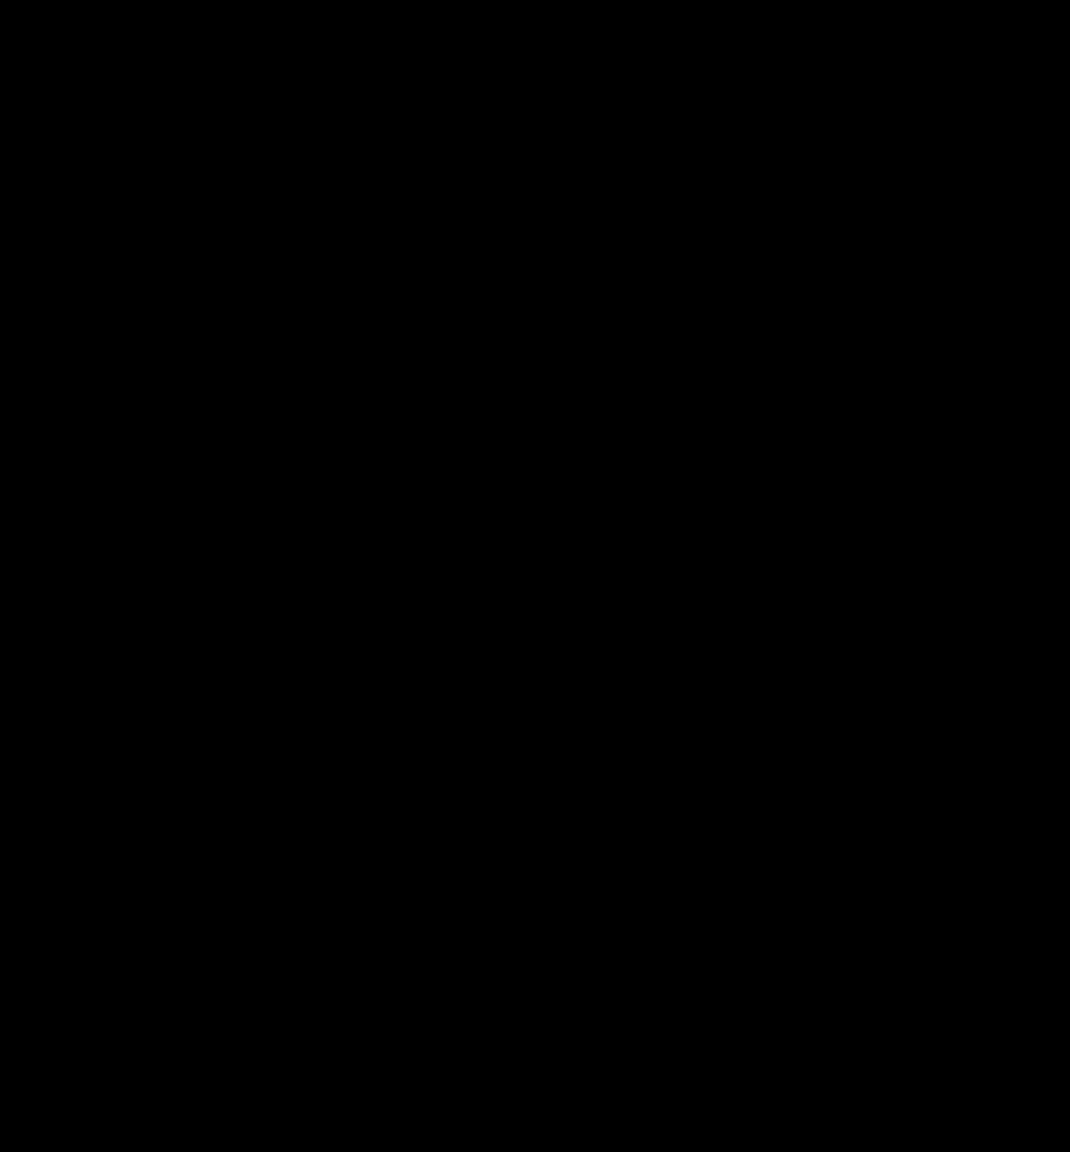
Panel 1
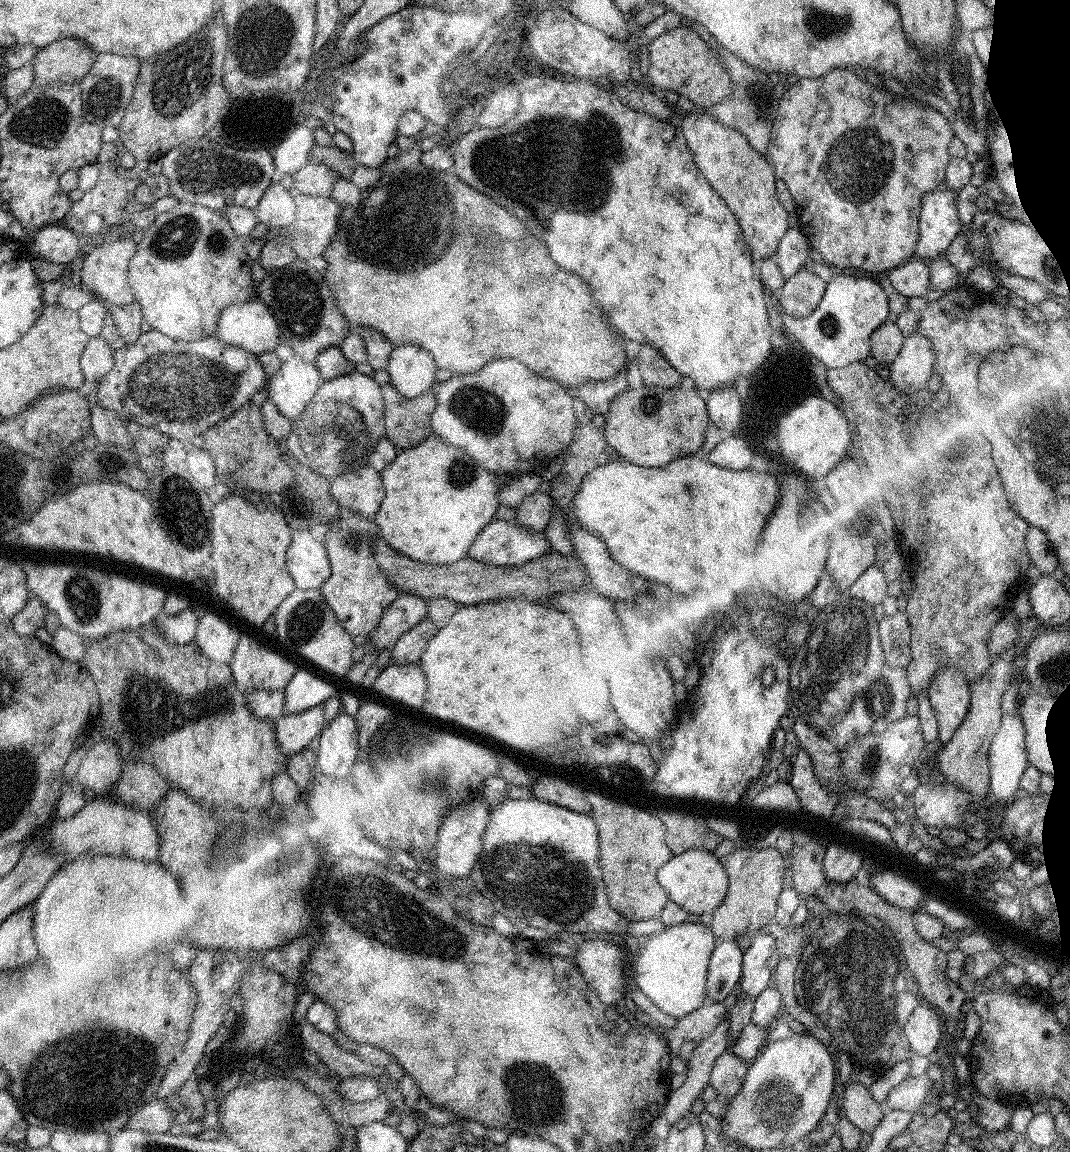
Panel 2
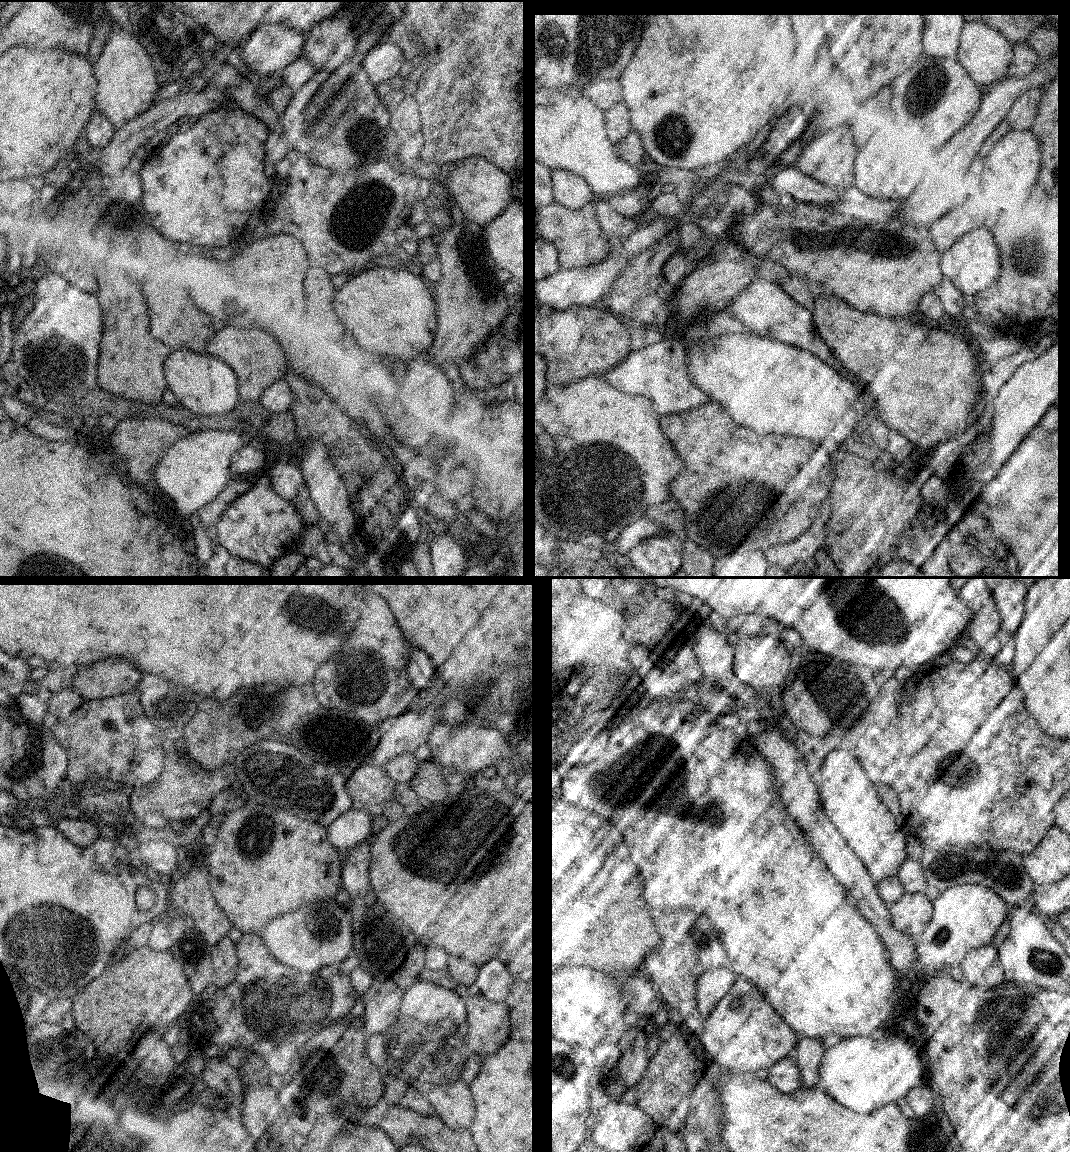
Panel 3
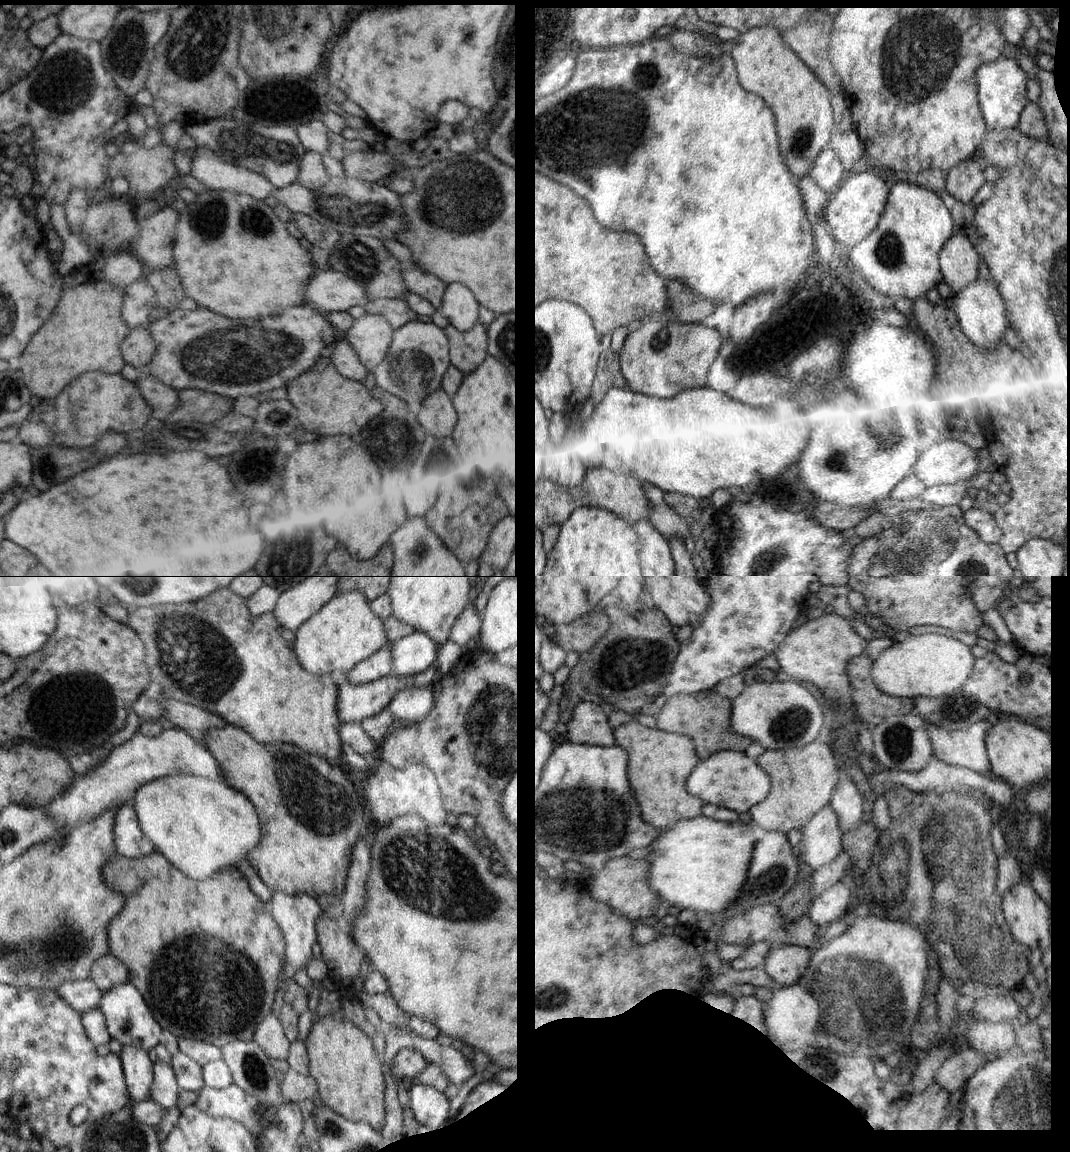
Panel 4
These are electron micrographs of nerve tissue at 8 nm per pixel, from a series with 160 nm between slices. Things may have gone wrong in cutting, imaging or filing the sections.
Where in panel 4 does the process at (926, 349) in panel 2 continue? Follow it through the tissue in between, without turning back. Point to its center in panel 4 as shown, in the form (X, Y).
(982, 313)

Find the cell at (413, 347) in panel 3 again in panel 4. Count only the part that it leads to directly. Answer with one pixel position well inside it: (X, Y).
(926, 664)

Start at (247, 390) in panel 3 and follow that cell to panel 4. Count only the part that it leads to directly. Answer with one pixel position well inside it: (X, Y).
(805, 778)

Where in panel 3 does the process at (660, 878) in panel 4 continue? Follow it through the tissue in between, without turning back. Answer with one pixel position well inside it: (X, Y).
(195, 471)

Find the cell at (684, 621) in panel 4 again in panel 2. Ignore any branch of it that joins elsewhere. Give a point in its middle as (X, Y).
(644, 692)

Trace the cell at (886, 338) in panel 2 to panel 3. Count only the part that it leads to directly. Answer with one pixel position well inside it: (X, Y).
(982, 967)

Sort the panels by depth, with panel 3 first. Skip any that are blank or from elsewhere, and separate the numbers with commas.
3, 2, 4

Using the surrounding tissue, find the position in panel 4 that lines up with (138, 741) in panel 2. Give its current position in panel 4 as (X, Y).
(204, 690)

